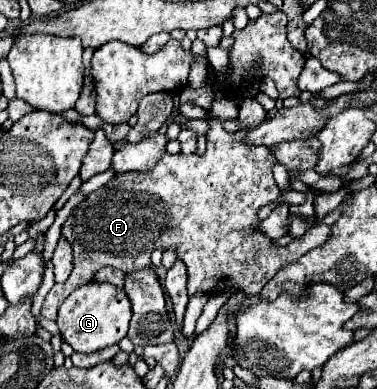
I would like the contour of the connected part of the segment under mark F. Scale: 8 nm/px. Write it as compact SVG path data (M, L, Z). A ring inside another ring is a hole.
M216 100L212 112L218 120L210 122L212 128L207 133L208 150L204 156L164 156L158 166L148 172L116 174L108 184L88 194L84 202L72 210L62 226L62 236L72 244L74 270L70 278L60 284L60 290L48 292L42 306L44 318L54 320L60 304L72 294L72 290L92 282L96 270L102 266L112 266L130 272L124 280L124 292L134 310L130 320L132 342L140 346L164 344L172 340L174 326L172 322L166 322L170 316L164 308L162 286L156 272L142 270L150 266L150 252L154 248L178 250L178 256L188 266L190 296L196 292L214 294L216 290L226 290L234 276L234 286L240 286L240 290L252 298L260 294L262 286L282 266L296 262L296 258L328 240L330 227L326 224L315 225L286 248L272 246L268 236L252 230L258 224L258 208L280 196L280 188L272 176L276 160L268 146L246 146L244 132L228 134L222 128L220 120L238 117L238 107L233 100ZM160 314L164 314L164 322L156 322Z

